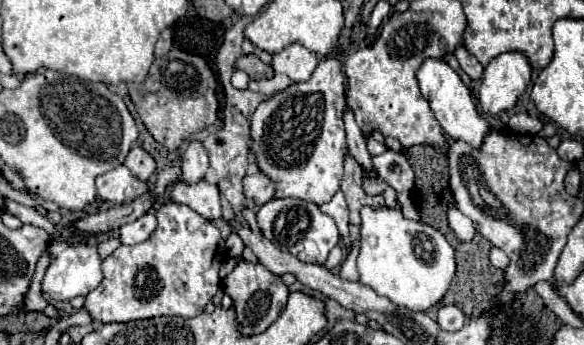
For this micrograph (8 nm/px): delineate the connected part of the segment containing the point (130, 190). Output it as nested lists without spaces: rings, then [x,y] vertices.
[[[119,165],[117,169],[97,177],[97,191],[103,201],[121,205],[145,195],[149,185],[147,181],[139,181],[125,165]]]

